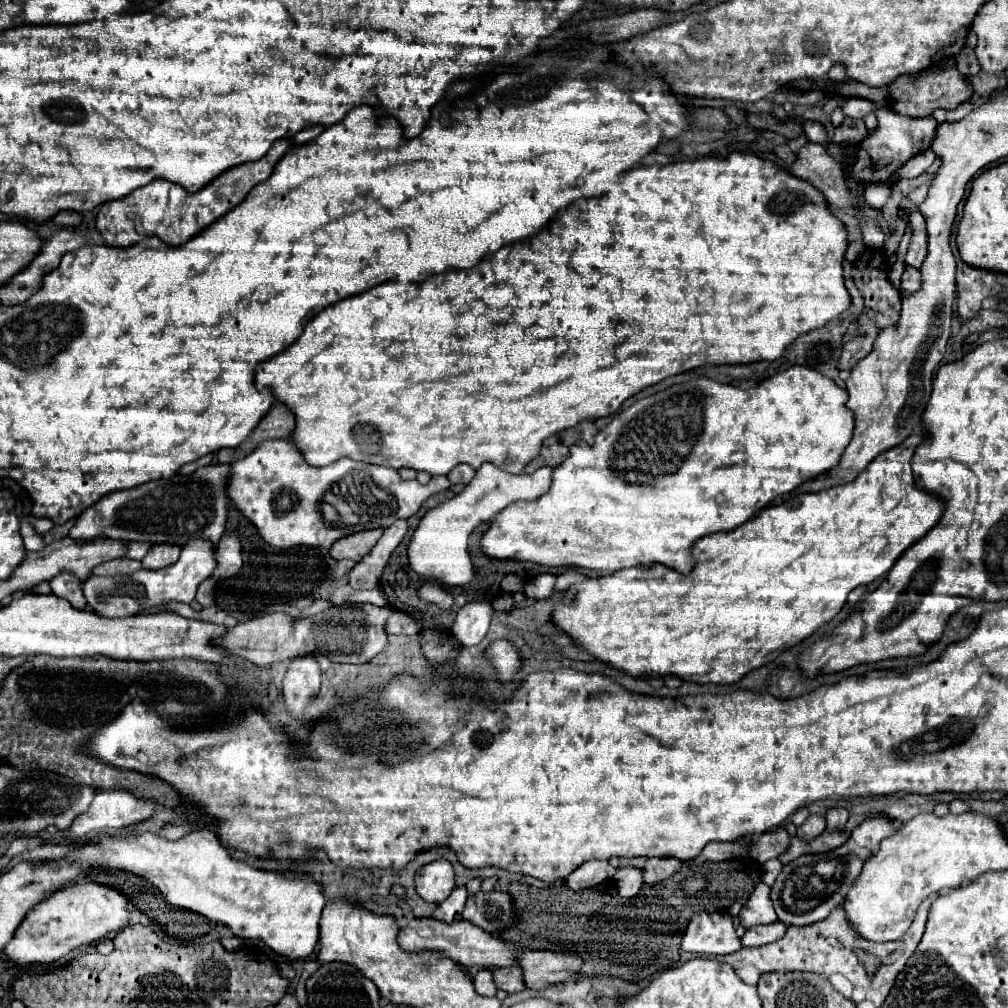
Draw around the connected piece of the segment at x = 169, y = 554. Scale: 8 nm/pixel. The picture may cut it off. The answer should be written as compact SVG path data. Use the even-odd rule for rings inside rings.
M160 543L160 545L150 547L146 557L142 559L142 565L146 569L162 569L162 567L168 567L168 565L176 563L178 557L180 557L180 547L178 545Z

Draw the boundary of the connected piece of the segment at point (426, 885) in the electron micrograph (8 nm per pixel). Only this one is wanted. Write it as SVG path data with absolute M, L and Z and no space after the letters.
M446 859L432 861L416 871L416 893L430 903L442 903L454 889L454 867Z

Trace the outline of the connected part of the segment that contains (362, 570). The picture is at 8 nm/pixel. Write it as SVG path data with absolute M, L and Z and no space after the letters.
M394 521L390 529L384 531L380 541L374 545L374 549L354 565L350 571L350 585L354 589L374 589L378 585L378 579L382 575L382 569L390 557L390 553L396 549L396 545L402 541L402 537L408 531L408 521Z

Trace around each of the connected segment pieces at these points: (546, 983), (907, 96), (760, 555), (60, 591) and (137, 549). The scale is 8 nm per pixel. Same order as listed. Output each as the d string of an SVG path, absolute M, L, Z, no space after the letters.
M522 951L518 965L524 969L524 981L530 989L546 989L562 983L582 969L582 957L566 951Z
M952 59L936 75L924 75L924 77L918 77L918 79L912 79L912 77L906 77L906 75L898 77L896 81L892 81L892 85L888 85L888 91L890 91L892 109L896 109L902 115L910 115L910 117L932 115L932 111L936 107L950 111L956 105L968 101L968 97L972 95L970 87L966 85L964 75L954 67Z
M926 431L910 435L902 445L896 445L894 449L890 449L890 453L882 453L882 457L876 457L868 469L864 469L854 481L850 481L846 485L830 487L830 489L824 489L818 493L794 495L794 497L786 499L784 503L764 507L756 517L748 519L744 525L736 527L734 531L714 533L714 535L706 535L706 537L698 539L690 551L692 559L694 559L694 567L690 573L678 573L676 569L670 569L662 563L652 563L650 567L638 565L638 567L630 567L630 569L620 569L612 575L604 575L604 577L586 579L582 583L576 583L568 589L566 597L554 607L552 619L558 621L558 627L564 633L568 633L578 645L582 645L586 651L590 651L596 659L606 661L610 665L616 665L634 677L636 675L640 675L640 677L676 675L676 677L686 679L686 681L696 679L696 683L736 683L746 673L750 673L750 671L762 667L764 663L776 659L782 651L798 645L800 641L810 637L816 629L820 629L826 621L834 619L838 615L838 611L844 607L846 597L852 589L856 589L858 585L868 585L874 579L886 575L890 571L890 567L894 565L894 561L912 543L916 543L924 533L928 533L940 521L944 507L946 507L946 501L942 501L942 497L934 497L930 491L920 489L914 483L914 475L912 475L912 467L910 467L912 455L922 441L926 441Z
M60 573L50 581L50 585L52 585L54 595L68 599L76 609L86 609L88 603L82 593L82 583L76 577L72 577L68 573Z
M124 541L126 545L126 557L128 559L142 559L144 557L144 551L148 551L148 545L146 543L138 543L138 541Z

